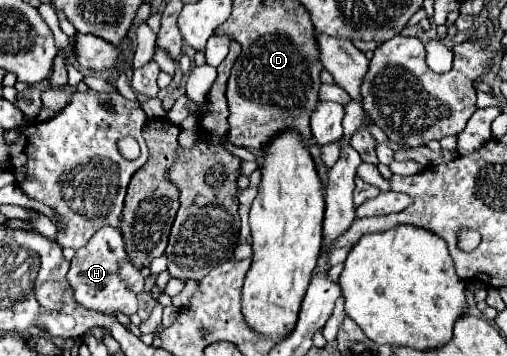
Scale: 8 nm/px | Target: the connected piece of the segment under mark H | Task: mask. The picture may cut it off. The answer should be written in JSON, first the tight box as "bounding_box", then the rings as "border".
{"bounding_box":[67,227,137,315],"border":[[[103,227],[101,231],[97,231],[97,235],[93,235],[93,239],[75,253],[75,257],[71,259],[67,279],[73,287],[73,295],[79,305],[93,311],[105,311],[111,315],[115,315],[117,311],[123,311],[125,315],[137,311],[135,293],[131,293],[125,287],[125,283],[117,277],[117,261],[127,261],[127,253],[121,231],[113,227]]]}

